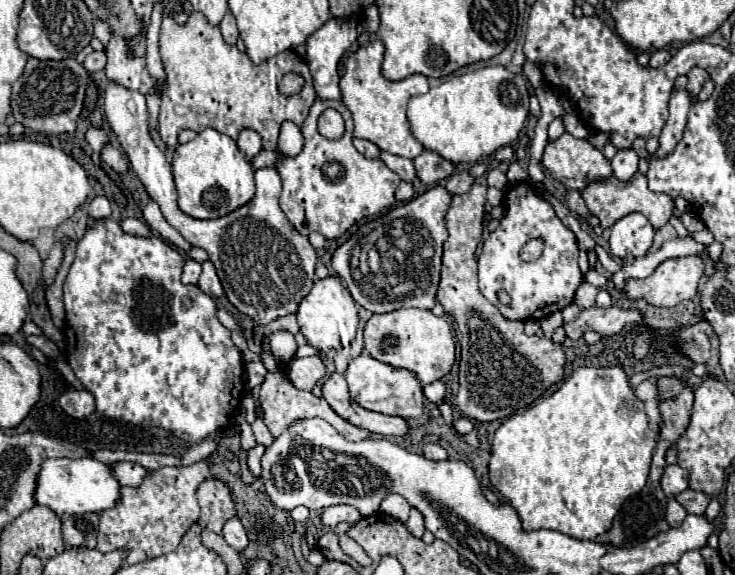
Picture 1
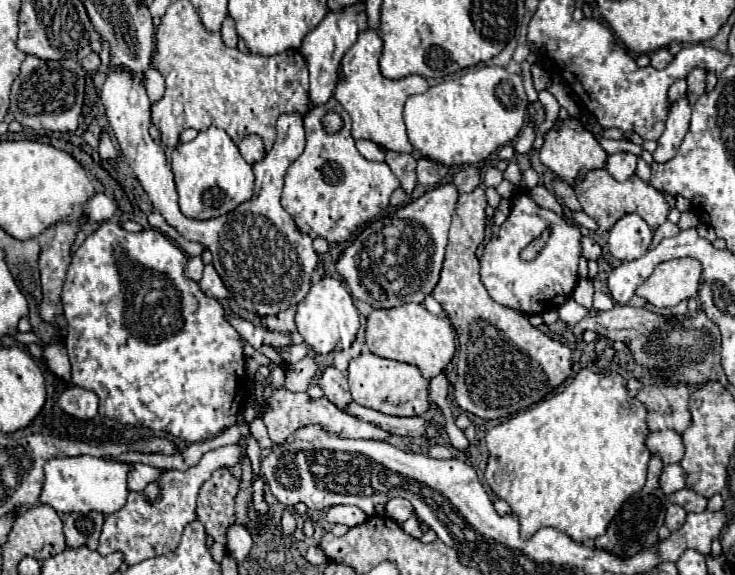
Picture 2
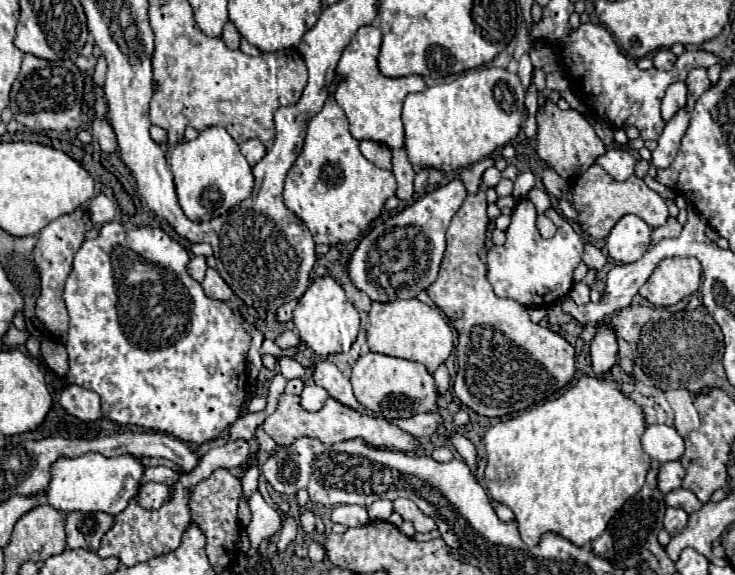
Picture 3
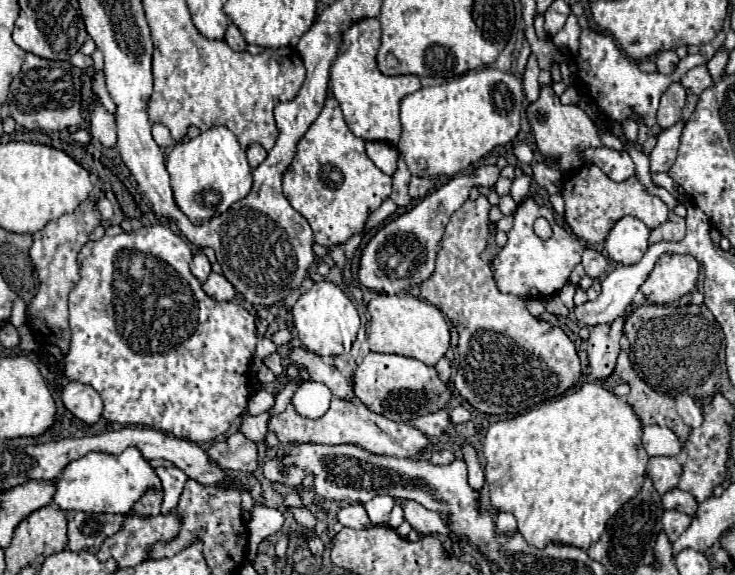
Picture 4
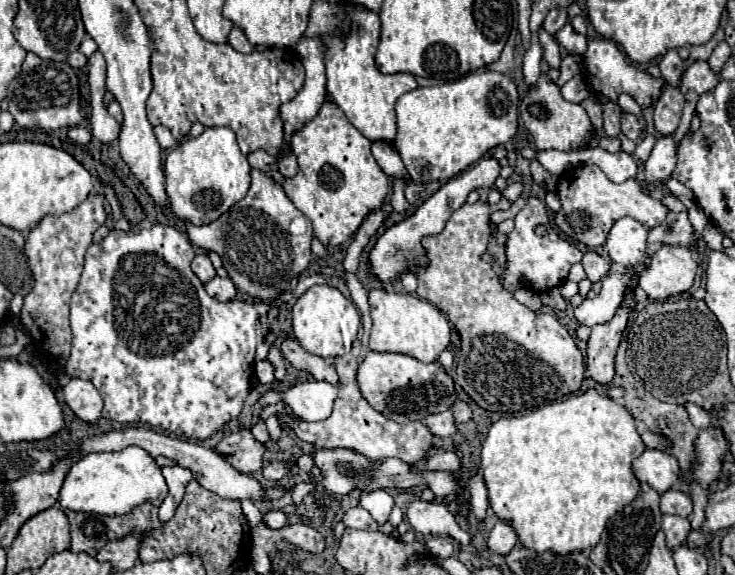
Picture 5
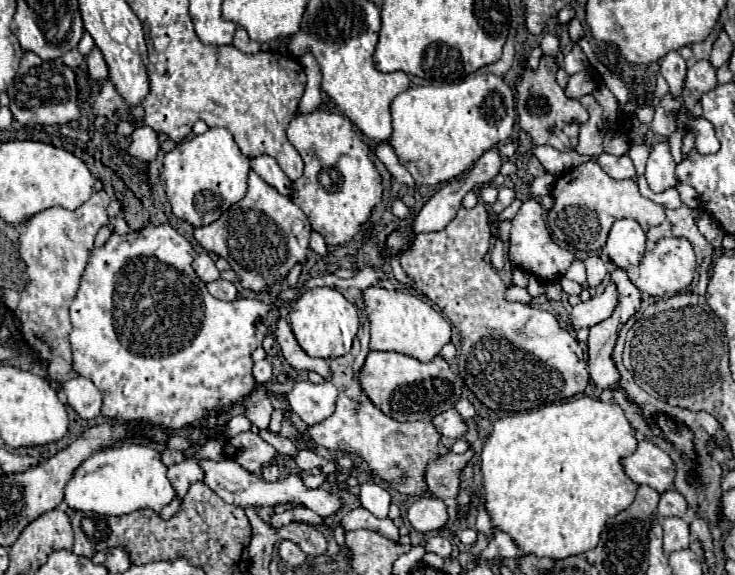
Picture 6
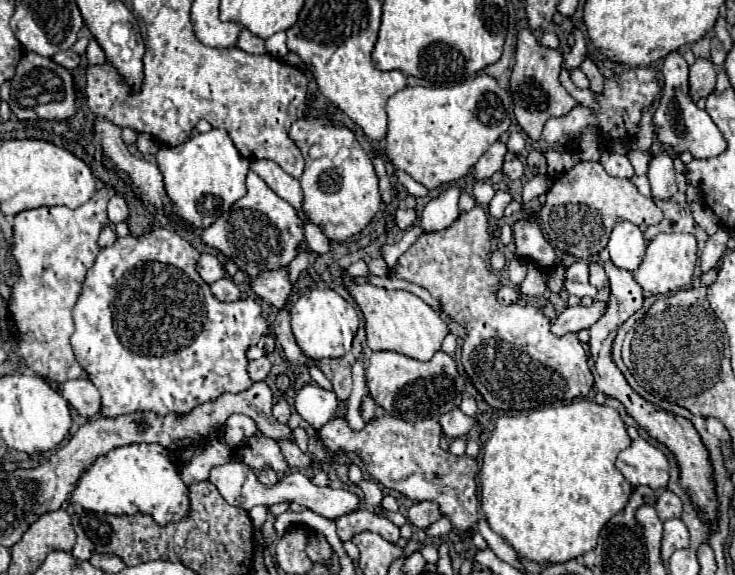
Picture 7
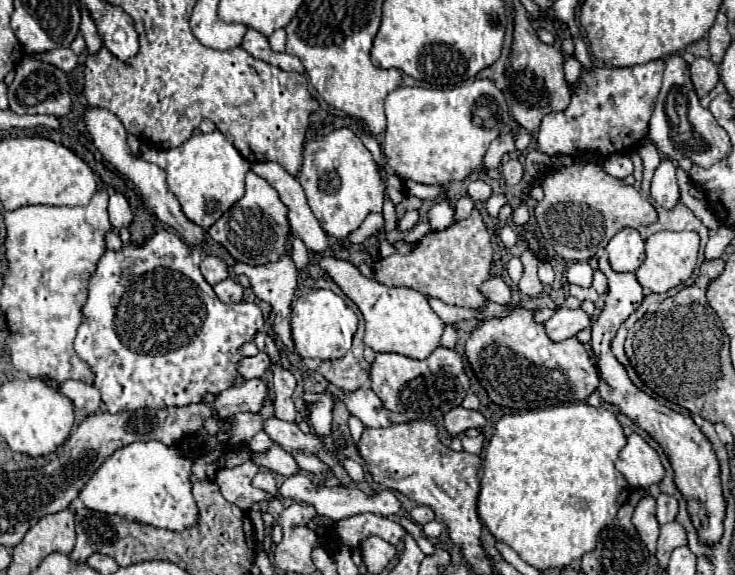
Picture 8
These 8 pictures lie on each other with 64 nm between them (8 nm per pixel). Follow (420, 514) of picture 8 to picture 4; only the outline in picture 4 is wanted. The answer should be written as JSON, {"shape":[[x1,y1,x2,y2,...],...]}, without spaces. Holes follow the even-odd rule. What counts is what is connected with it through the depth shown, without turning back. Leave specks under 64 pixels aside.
{"shape":[[406,500,400,504,402,510,404,510,404,518,410,522,410,526,420,532,420,534,444,534,444,536,452,536,448,526,442,522,442,518,432,512,432,510,426,510,424,506,420,506,418,502,414,500]]}

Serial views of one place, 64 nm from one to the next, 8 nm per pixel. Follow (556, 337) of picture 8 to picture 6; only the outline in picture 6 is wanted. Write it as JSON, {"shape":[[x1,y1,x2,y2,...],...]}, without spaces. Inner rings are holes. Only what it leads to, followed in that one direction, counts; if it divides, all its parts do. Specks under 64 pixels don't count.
{"shape":[[610,280,600,296,590,298,588,302,580,302,572,308,570,324,574,328,592,328,594,324,610,318,616,304,618,304,618,292,614,280]]}

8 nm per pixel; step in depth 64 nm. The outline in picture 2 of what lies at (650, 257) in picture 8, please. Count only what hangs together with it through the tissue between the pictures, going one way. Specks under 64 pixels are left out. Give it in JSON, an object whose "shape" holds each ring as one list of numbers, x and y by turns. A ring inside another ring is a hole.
{"shape":[[674,258,656,266,652,276,638,286,636,296,646,298,656,308,676,306,682,300,696,298,702,276,702,264,696,258]]}

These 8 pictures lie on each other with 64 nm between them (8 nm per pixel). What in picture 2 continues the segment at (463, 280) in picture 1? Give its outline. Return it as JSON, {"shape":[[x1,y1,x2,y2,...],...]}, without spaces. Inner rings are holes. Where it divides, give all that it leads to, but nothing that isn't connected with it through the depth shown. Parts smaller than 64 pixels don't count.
{"shape":[[482,186,474,188,470,194,458,196,440,282,432,296,450,316,460,342,458,382,454,392,458,406,478,418,496,420,536,404,548,392,558,388,570,376,572,354,564,344,550,340,544,332,534,328,526,314,504,308,488,296,480,282,480,264,474,254,484,240,484,208,486,194]]}

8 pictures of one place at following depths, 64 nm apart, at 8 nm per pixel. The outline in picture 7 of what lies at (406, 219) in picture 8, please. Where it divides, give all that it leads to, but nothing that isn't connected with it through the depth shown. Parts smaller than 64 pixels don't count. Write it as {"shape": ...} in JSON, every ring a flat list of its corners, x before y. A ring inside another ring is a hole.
{"shape":[[396,208,394,216,396,216,396,224,398,224,400,230,412,226,414,220,416,220,416,212,414,212,414,210,402,210,402,208]]}

